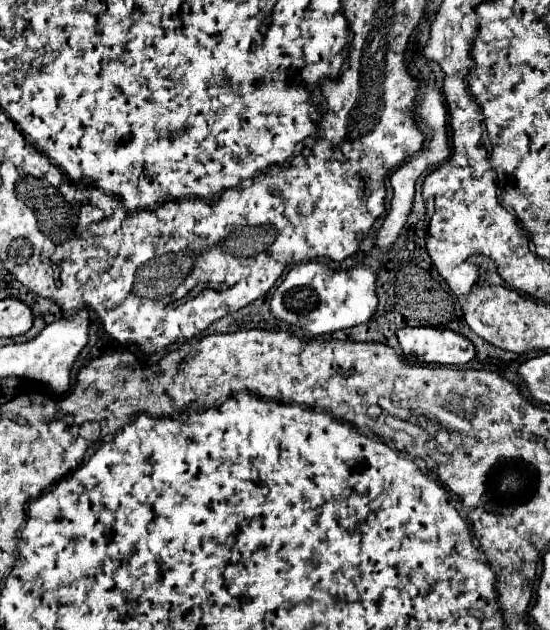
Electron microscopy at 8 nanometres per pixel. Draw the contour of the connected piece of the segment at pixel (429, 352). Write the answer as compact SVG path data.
M404 327L396 335L404 355L416 355L420 363L466 365L476 355L474 345L450 329Z

